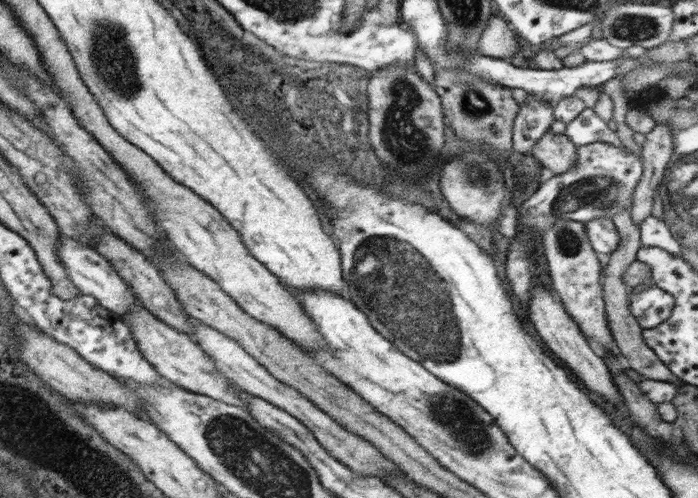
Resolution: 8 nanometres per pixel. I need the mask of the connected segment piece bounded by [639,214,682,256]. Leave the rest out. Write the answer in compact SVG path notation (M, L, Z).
M650 214L641 222L639 231L641 243L644 247L661 248L672 256L682 256L681 244L674 238L669 225L662 219L657 219Z

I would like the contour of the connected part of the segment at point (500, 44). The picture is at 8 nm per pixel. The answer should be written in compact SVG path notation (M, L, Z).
M500 14L491 16L481 36L482 38L478 43L478 53L481 55L509 61L515 53L520 52L515 29Z

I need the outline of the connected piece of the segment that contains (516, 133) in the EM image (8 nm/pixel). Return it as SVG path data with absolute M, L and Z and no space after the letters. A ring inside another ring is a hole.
M528 94L524 105L519 107L519 113L516 116L513 125L513 150L525 154L531 152L536 141L550 129L550 126L556 121L553 114L554 106L548 106L546 100L539 100L535 94Z

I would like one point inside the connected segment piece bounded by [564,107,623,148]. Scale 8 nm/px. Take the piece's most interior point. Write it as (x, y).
(587, 128)

